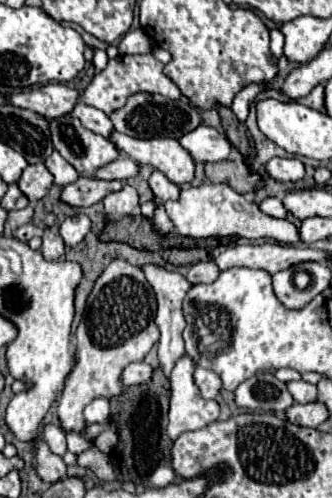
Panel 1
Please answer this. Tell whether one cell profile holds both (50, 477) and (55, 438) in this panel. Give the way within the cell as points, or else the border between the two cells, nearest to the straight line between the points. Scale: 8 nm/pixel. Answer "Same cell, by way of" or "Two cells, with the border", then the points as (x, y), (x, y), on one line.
Two cells, with the border (41, 437), (47, 442), (49, 449), (55, 455), (62, 456)

